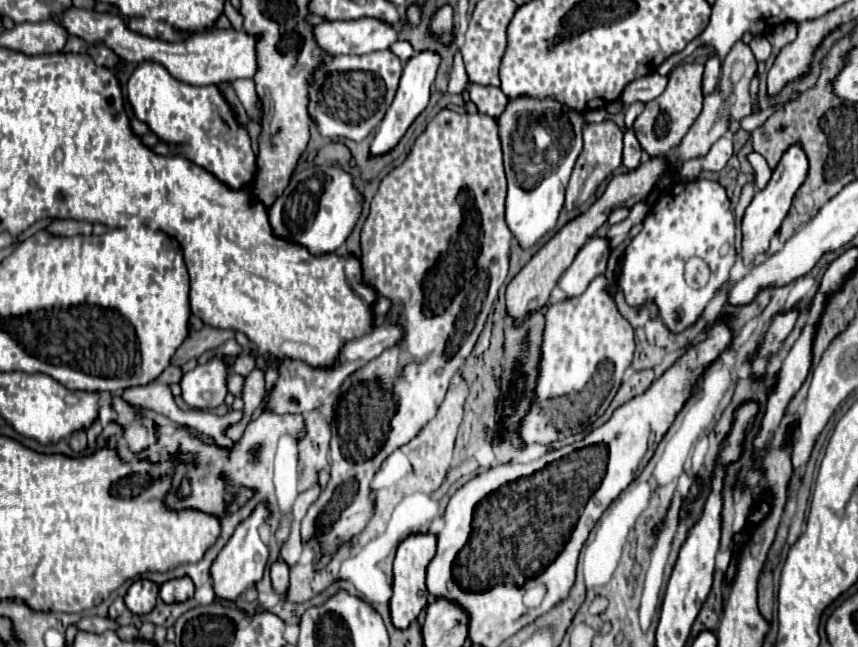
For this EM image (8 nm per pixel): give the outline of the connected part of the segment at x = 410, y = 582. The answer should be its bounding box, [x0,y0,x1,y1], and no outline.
[389,534,435,628]

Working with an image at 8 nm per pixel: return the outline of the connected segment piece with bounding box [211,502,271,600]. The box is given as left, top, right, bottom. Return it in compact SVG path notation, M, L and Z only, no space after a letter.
M267 502L257 504L255 510L251 512L251 516L237 526L237 530L231 536L231 540L227 542L227 546L219 552L219 558L215 560L215 566L211 566L213 588L215 588L217 598L235 600L241 592L247 590L247 586L253 586L253 584L257 584L263 578L267 560L269 560L269 546L261 540L259 526L265 524L269 520L269 516L271 516L269 504Z

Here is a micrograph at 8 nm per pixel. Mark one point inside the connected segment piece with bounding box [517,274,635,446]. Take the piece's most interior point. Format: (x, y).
(582, 336)

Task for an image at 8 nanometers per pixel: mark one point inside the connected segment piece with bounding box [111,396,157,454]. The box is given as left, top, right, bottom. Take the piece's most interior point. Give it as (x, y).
(139, 435)

